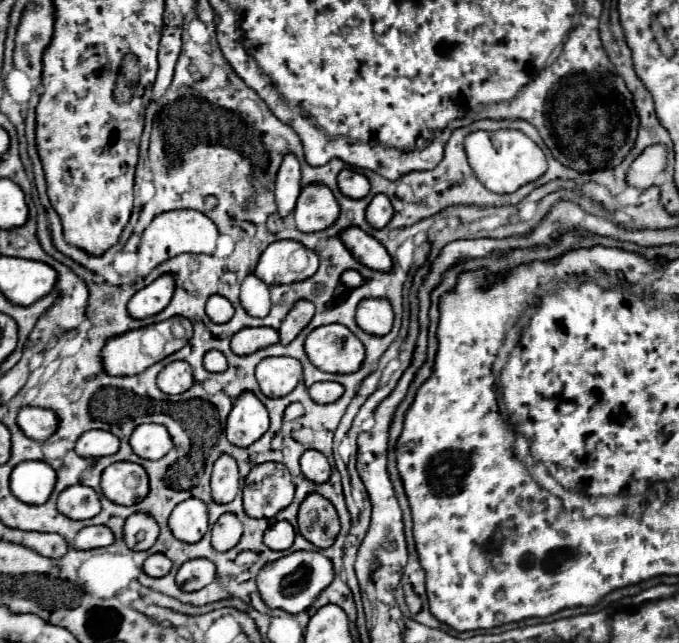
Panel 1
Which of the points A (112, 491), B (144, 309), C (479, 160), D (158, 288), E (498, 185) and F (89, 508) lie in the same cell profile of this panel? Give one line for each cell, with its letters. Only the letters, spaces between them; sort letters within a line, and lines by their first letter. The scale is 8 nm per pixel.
A
B D
C E
F

